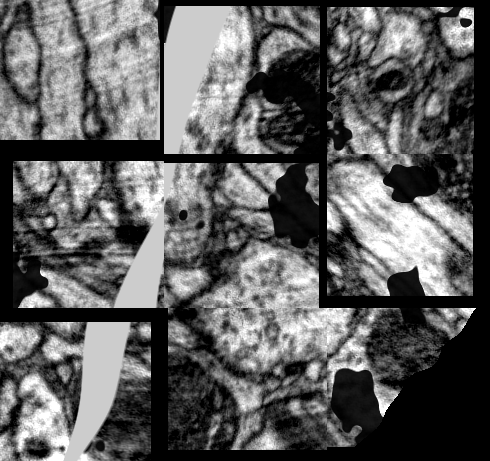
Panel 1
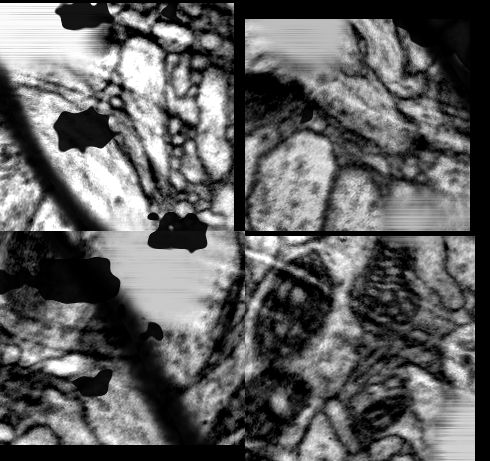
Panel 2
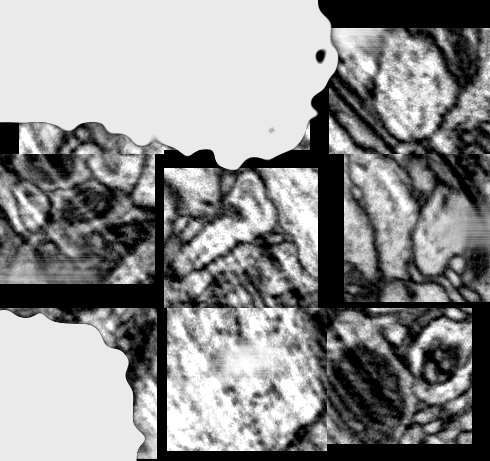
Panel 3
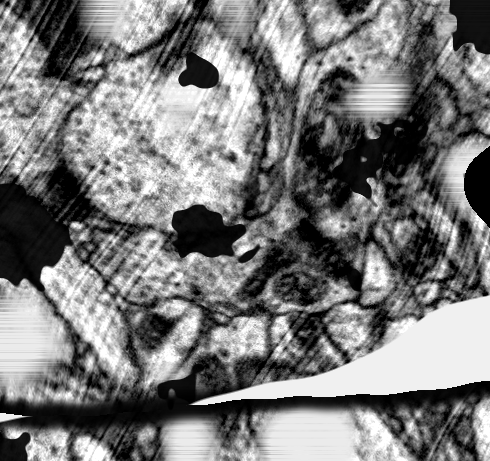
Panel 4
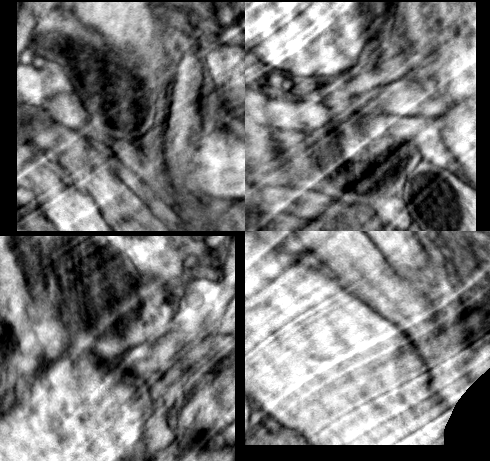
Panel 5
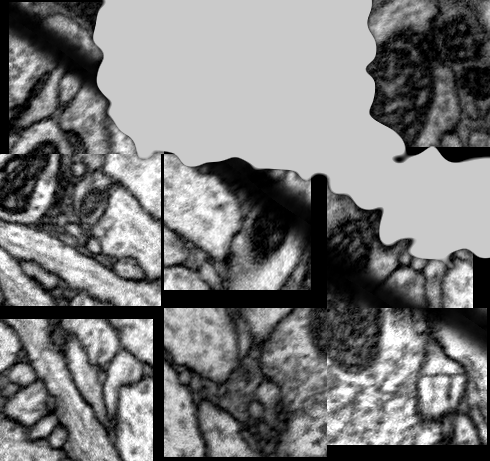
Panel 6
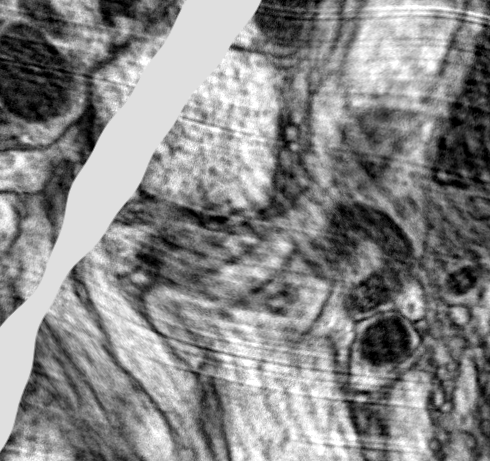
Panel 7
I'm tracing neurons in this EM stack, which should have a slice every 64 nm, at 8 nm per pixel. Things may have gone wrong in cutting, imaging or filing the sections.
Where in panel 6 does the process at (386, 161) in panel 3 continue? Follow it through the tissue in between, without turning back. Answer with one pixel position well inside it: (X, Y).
(124, 231)

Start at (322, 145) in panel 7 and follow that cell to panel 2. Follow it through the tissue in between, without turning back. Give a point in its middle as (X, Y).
(260, 245)

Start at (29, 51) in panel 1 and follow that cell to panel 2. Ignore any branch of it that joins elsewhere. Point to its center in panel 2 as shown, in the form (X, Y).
(367, 105)

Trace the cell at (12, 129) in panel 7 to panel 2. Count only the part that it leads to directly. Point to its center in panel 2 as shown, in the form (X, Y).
(10, 356)

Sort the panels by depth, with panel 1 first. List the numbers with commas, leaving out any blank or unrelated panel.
1, 5, 7, 3, 2, 4, 6

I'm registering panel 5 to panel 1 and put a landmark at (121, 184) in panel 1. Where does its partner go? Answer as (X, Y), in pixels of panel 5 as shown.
(31, 224)

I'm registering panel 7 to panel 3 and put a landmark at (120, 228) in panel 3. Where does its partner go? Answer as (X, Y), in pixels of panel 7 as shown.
(335, 269)

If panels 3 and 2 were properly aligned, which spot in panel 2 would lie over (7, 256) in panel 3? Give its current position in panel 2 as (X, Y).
(355, 382)

